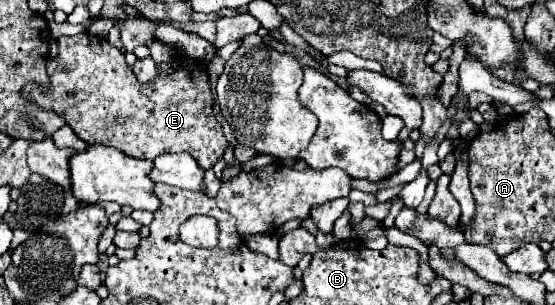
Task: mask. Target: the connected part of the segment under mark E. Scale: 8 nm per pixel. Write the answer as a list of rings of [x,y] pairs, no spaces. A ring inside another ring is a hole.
[[[83,32],[79,36],[59,38],[57,56],[47,60],[47,74],[51,80],[51,88],[49,90],[25,88],[23,96],[37,106],[57,112],[73,128],[73,132],[89,146],[91,144],[111,146],[125,152],[127,156],[141,158],[141,160],[153,160],[165,152],[189,152],[193,154],[197,164],[201,164],[201,168],[205,170],[213,168],[215,162],[223,158],[227,150],[227,140],[223,136],[221,124],[213,114],[213,94],[211,94],[205,64],[189,56],[177,54],[173,56],[171,62],[157,64],[157,70],[159,70],[157,80],[149,84],[141,84],[133,76],[119,48],[109,44],[107,38],[91,36]]]

